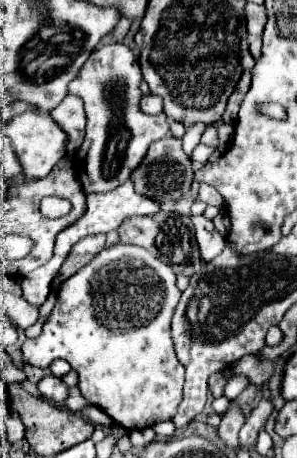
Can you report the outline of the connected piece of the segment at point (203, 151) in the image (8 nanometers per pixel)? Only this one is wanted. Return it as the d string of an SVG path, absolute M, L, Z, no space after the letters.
M198 145L194 151L192 151L192 162L195 169L200 169L208 161L208 157L210 157L210 153L212 153L214 149L212 147L206 147L206 145Z

